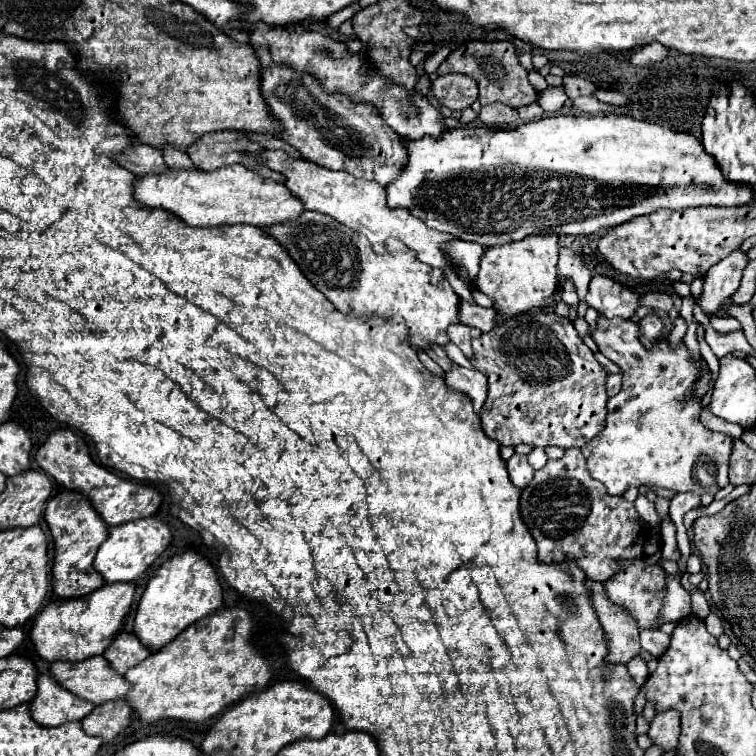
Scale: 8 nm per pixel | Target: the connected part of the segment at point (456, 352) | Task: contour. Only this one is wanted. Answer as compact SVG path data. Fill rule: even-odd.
M449 343L448 345L444 346L444 350L446 351L446 354L454 363L468 368L468 369L474 369L474 366L469 362L469 360L463 355L463 353L460 351L460 349L453 343Z

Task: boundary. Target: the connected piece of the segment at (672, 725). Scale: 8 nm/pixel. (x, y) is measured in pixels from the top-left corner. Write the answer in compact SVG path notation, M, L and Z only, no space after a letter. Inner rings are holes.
M664 711L652 719L648 737L652 739L654 745L662 747L664 751L672 751L678 745L678 735L680 735L678 711Z

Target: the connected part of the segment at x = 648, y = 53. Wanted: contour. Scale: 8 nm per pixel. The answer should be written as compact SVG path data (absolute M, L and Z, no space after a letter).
M650 43L650 45L644 45L640 49L636 49L630 57L630 63L638 65L638 67L648 67L648 65L654 65L654 63L660 63L662 59L666 59L668 55L668 49L660 43Z

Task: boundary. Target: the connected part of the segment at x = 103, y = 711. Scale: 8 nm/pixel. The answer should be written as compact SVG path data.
M124 701L102 703L92 709L80 723L88 735L98 735L104 741L112 741L130 723L130 705Z

